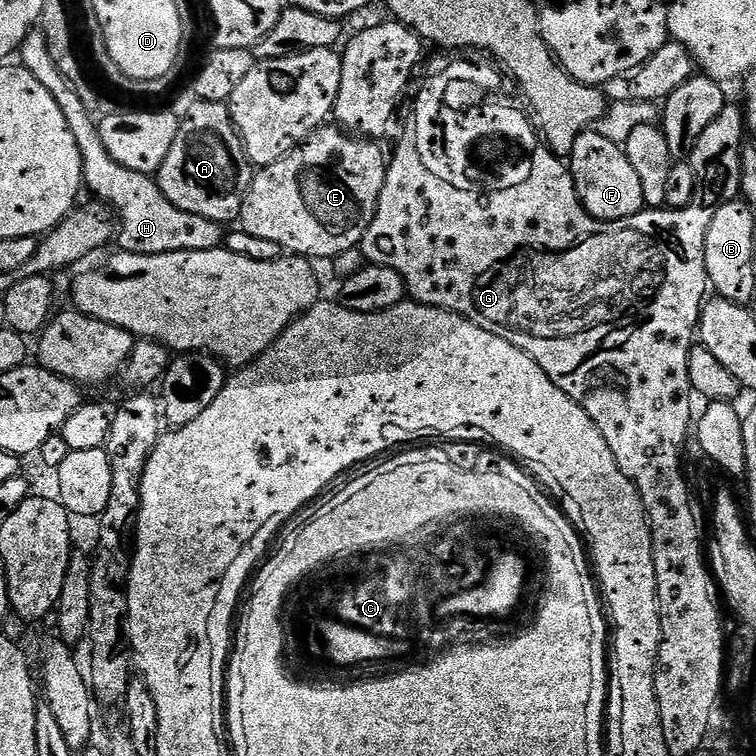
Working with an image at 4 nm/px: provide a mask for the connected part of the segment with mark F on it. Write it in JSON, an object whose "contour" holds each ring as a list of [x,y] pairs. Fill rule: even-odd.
{"contour":[[[594,130],[581,132],[574,142],[570,171],[580,203],[594,218],[621,220],[638,214],[645,207],[642,182],[638,182],[638,173],[630,166],[630,158],[626,158],[623,147],[610,142],[610,138],[602,138],[602,134]]]}

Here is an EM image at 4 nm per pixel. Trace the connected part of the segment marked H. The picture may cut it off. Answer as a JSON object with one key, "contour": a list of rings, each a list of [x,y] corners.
{"contour":[[[33,30],[20,43],[19,56],[19,67],[24,68],[30,74],[34,74],[34,78],[38,78],[38,82],[42,82],[42,86],[46,86],[46,90],[50,90],[50,94],[54,98],[54,102],[58,102],[62,114],[66,114],[66,126],[70,130],[70,134],[74,134],[74,142],[78,142],[78,150],[82,154],[82,166],[84,167],[83,187],[87,191],[89,188],[96,195],[93,197],[114,213],[115,219],[118,221],[119,251],[153,256],[154,254],[170,254],[171,252],[214,250],[225,243],[225,225],[214,222],[210,218],[202,218],[202,214],[186,214],[186,210],[178,210],[178,206],[174,206],[174,202],[170,202],[166,198],[166,194],[162,194],[160,185],[156,183],[152,176],[130,170],[126,166],[114,162],[114,158],[110,158],[110,154],[106,154],[106,146],[102,146],[102,138],[100,137],[97,121],[86,110],[82,98],[78,98],[76,87],[70,82],[66,82],[62,70],[58,70],[58,66],[54,66],[54,60],[50,58],[50,46],[46,46],[46,38],[43,32]]]}

